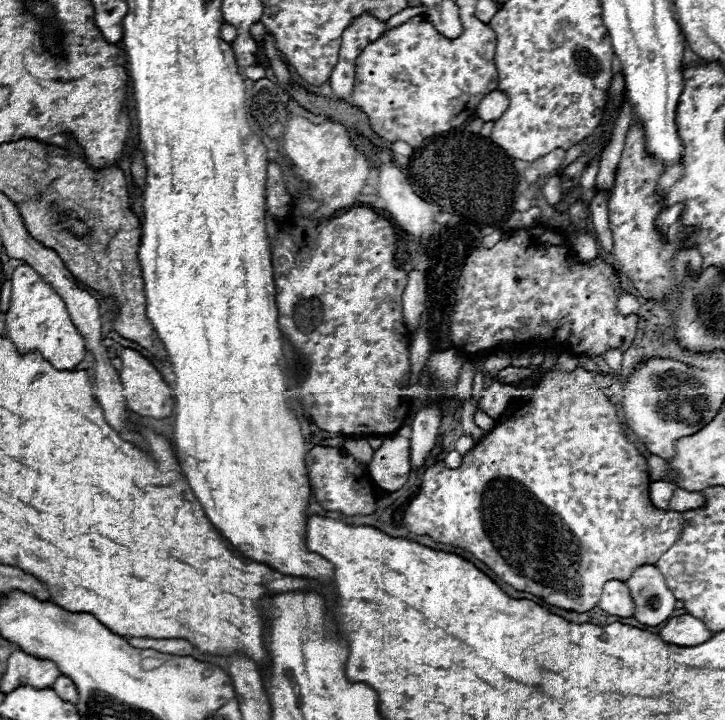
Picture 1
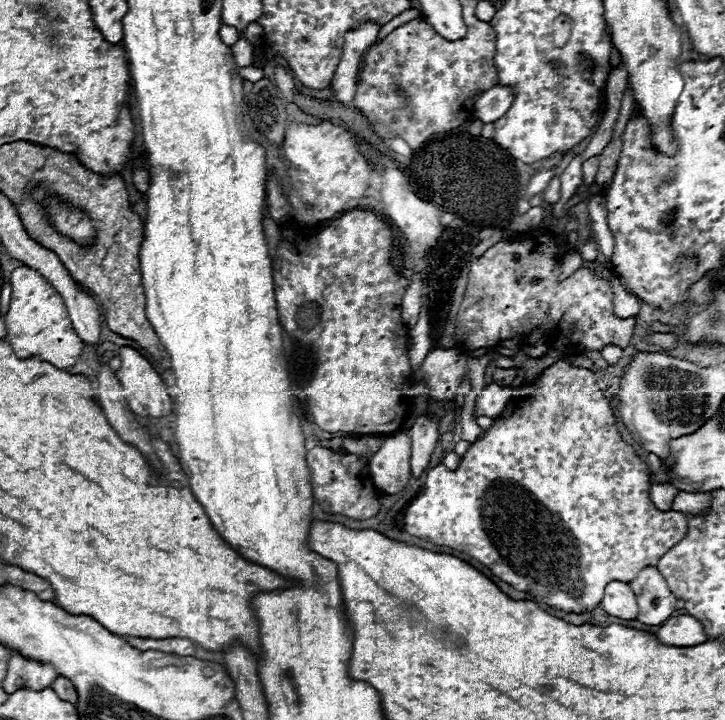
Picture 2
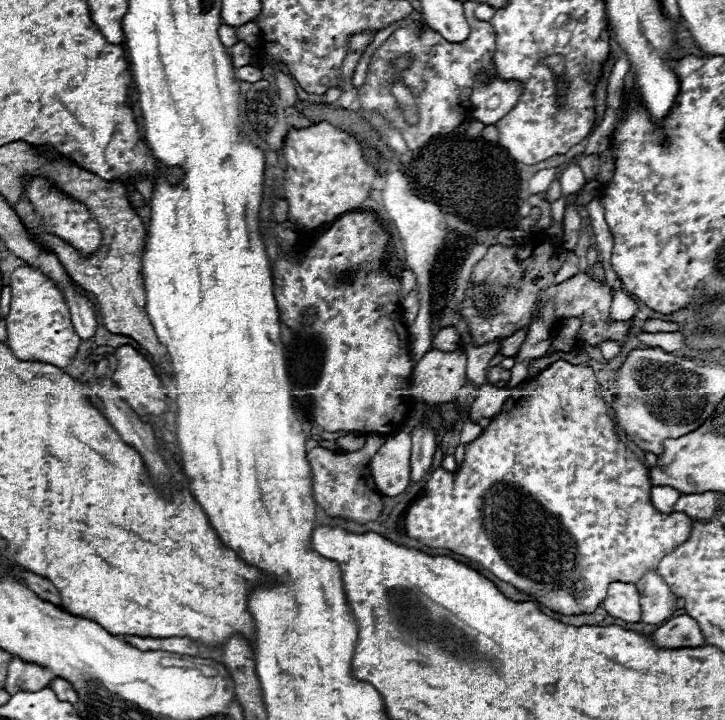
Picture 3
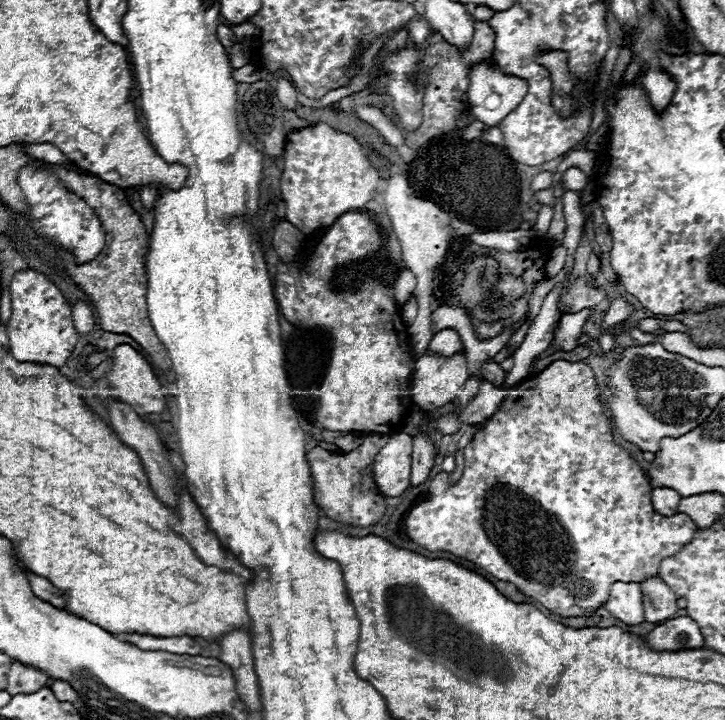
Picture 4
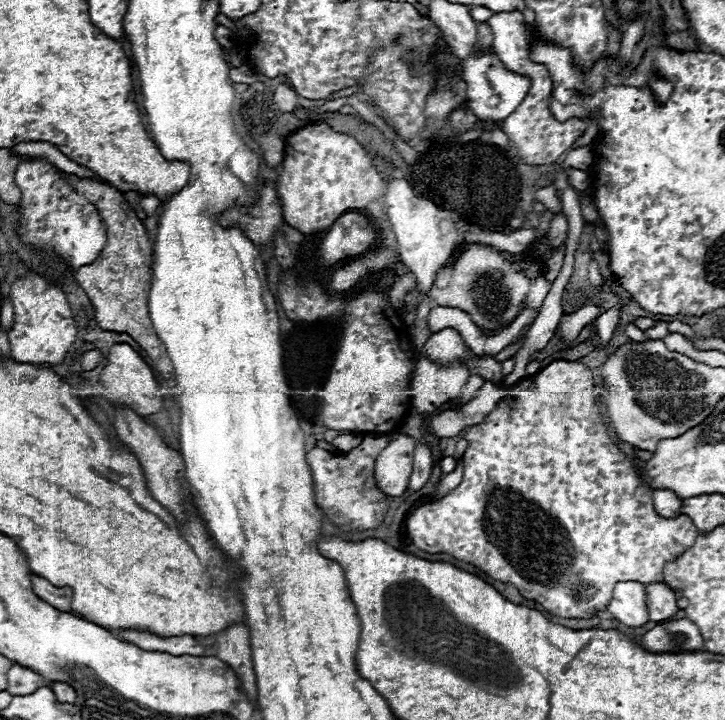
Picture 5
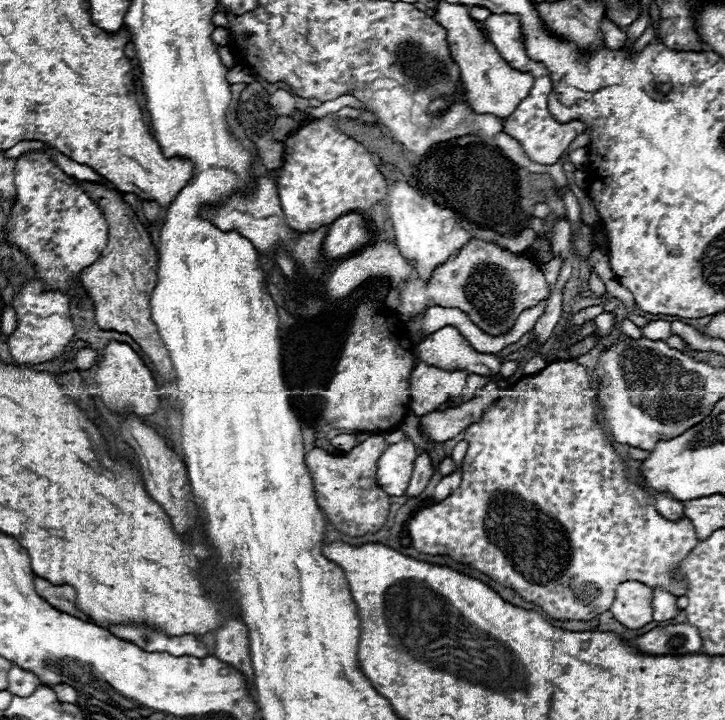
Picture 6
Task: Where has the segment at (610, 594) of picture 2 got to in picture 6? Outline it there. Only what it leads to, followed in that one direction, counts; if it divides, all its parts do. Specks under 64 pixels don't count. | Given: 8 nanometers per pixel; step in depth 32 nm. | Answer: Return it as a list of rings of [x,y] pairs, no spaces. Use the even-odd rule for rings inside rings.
[[[622,582],[616,588],[610,612],[626,628],[642,628],[652,622],[652,590],[642,582]]]

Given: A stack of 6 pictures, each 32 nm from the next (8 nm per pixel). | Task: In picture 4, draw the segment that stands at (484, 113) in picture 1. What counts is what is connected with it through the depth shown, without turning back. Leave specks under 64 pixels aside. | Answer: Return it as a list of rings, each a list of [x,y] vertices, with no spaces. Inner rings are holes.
[[[492,62],[492,68],[482,64],[470,72],[470,112],[486,126],[496,126],[506,118],[520,104],[524,94],[526,80],[504,76],[496,62]]]

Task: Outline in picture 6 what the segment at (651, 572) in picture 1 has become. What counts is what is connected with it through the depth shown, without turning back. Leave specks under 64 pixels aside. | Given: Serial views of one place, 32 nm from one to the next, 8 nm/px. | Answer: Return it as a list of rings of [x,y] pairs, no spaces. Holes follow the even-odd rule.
[[[652,588],[652,618],[656,622],[674,620],[680,608],[676,606],[676,596],[666,592],[664,588]]]

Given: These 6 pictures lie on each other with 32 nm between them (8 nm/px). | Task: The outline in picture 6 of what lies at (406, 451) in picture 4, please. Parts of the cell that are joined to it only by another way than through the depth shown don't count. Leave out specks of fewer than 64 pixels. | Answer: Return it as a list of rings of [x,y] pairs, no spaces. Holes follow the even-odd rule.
[[[410,439],[389,445],[382,452],[376,464],[376,480],[388,496],[402,496],[406,492],[416,454],[416,448]]]

